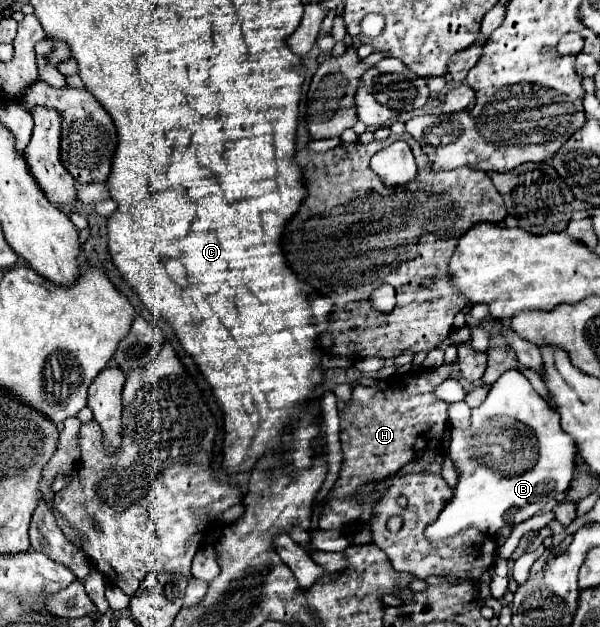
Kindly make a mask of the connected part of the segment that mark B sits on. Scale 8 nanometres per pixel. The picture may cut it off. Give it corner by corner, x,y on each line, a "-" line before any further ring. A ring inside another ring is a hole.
515,368
507,370
495,382
495,388
489,390
485,402
471,410
469,428
449,428
449,438
443,442
441,450
457,466
455,470
459,474
459,482
453,488
453,498
445,504
437,520
423,530
429,542
443,542
467,528
475,528
483,534
497,534
503,526
515,526
539,514
541,508
551,498
555,498
555,494
569,488
577,456
575,442
573,438
569,438
569,434
561,430
557,412
547,404
545,398
541,398
533,390
529,380

